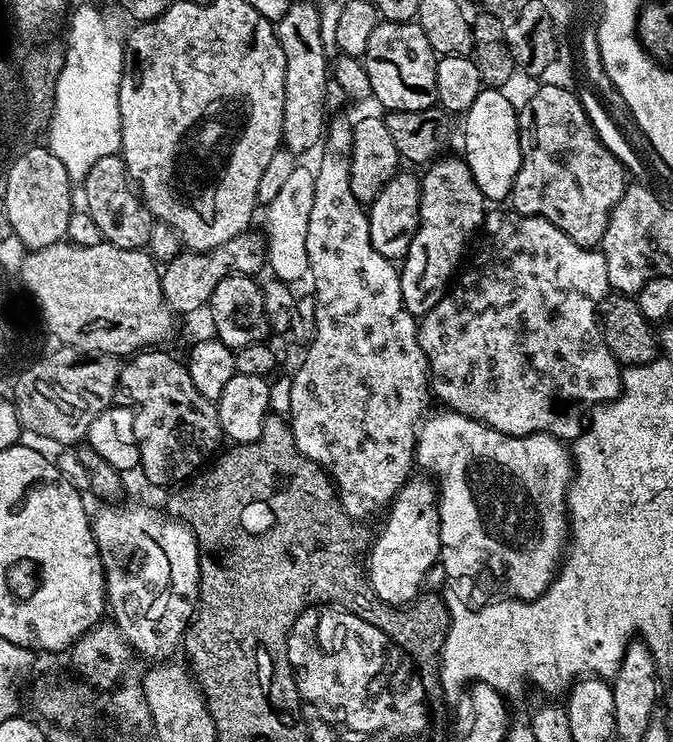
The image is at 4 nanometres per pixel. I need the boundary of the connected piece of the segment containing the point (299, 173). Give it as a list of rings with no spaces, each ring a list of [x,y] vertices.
[[[298,164],[289,181],[278,192],[274,201],[265,207],[266,230],[266,264],[271,268],[273,277],[287,284],[307,277],[308,255],[306,254],[306,226],[309,224],[310,209],[313,206],[313,182],[315,173],[309,166]]]

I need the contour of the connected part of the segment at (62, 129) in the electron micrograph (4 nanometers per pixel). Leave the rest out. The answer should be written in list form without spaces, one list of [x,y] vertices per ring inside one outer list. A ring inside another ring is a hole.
[[[92,4],[74,8],[70,12],[72,25],[64,49],[65,64],[56,84],[52,119],[46,125],[46,147],[66,166],[70,179],[83,182],[98,158],[115,156],[120,150],[122,122],[118,90],[124,73],[126,32],[110,13]]]

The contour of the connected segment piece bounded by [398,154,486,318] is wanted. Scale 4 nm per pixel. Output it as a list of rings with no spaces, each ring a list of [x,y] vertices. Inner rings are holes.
[[[441,155],[423,169],[420,225],[410,242],[410,250],[398,268],[404,308],[417,318],[423,318],[436,305],[436,295],[459,266],[468,248],[468,239],[476,231],[481,231],[486,220],[486,201],[482,190],[478,190],[478,182],[474,182],[474,174],[470,174],[470,166],[459,155],[448,155]]]

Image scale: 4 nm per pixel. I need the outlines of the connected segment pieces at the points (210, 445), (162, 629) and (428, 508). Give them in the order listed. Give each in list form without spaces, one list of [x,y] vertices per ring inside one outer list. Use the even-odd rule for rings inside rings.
[[[142,350],[121,367],[116,400],[121,407],[131,408],[136,413],[135,438],[139,446],[143,479],[168,488],[191,479],[219,451],[224,435],[215,403],[198,390],[181,361],[179,363],[172,355],[160,351],[164,350]]]
[[[141,502],[124,504],[121,508],[104,506],[100,513],[91,517],[92,533],[100,551],[104,567],[104,591],[111,619],[120,628],[128,647],[133,653],[141,652],[151,662],[164,662],[172,651],[181,647],[188,623],[196,612],[200,599],[202,579],[202,553],[196,545],[196,536],[183,520],[168,515],[159,507]]]
[[[413,475],[398,490],[398,494],[392,499],[392,503],[383,517],[383,519],[385,518],[384,525],[381,526],[380,533],[377,534],[368,556],[366,552],[366,575],[369,589],[382,602],[393,606],[407,606],[421,595],[428,571],[432,567],[435,569],[440,559],[440,497],[438,488],[431,479],[419,475]]]

